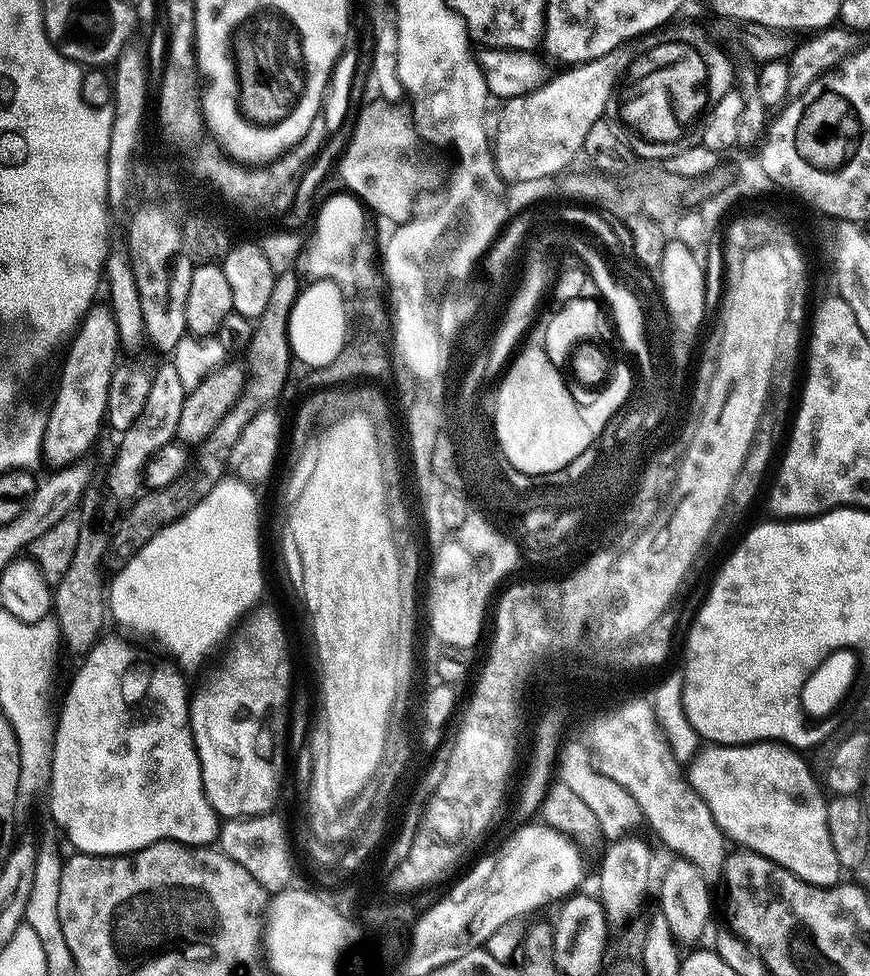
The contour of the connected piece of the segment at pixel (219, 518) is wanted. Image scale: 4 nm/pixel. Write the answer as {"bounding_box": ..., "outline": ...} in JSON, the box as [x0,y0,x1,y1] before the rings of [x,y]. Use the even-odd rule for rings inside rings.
{"bounding_box":[106,478,264,669],"outline":[[[223,478],[217,482],[212,490],[200,502],[198,502],[188,513],[178,518],[172,524],[160,529],[154,534],[120,572],[111,577],[106,588],[106,608],[116,619],[116,624],[120,628],[125,628],[128,632],[133,632],[136,636],[145,636],[148,640],[153,640],[156,644],[161,644],[170,655],[176,656],[175,663],[181,669],[196,668],[224,639],[233,635],[234,629],[261,603],[260,595],[264,592],[264,568],[260,565],[260,500],[256,497],[257,489],[244,480],[235,478]]]}

